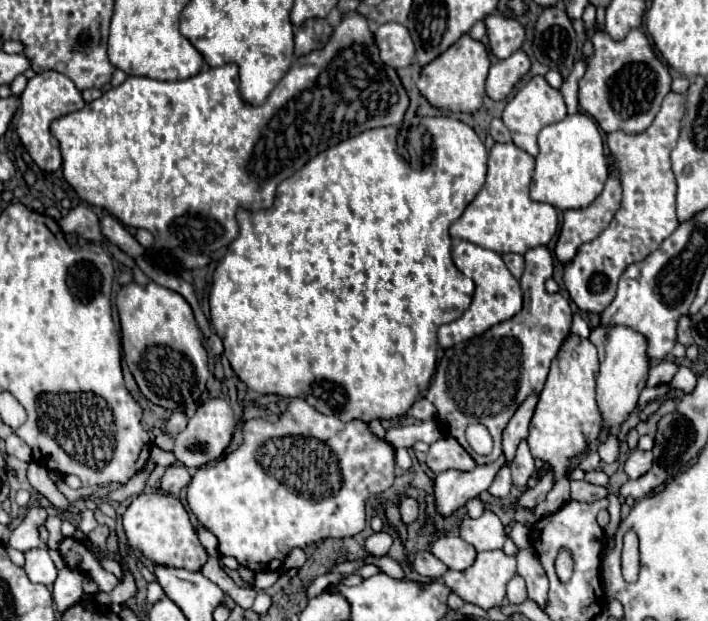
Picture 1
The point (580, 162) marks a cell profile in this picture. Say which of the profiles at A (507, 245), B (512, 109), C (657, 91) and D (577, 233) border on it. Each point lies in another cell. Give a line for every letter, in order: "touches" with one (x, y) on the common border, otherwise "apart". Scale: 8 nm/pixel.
A: touches (529, 191)
B: touches (540, 131)
C: touches (595, 121)
D: touches (594, 199)

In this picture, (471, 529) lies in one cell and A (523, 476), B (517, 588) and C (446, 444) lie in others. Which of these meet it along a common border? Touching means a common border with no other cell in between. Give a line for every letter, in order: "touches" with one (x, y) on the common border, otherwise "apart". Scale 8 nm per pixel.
A: apart
B: apart
C: apart

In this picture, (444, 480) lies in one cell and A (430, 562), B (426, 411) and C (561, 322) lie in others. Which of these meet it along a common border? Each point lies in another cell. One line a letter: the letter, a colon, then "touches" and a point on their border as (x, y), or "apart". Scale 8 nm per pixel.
A: apart
B: apart
C: touches (490, 463)

